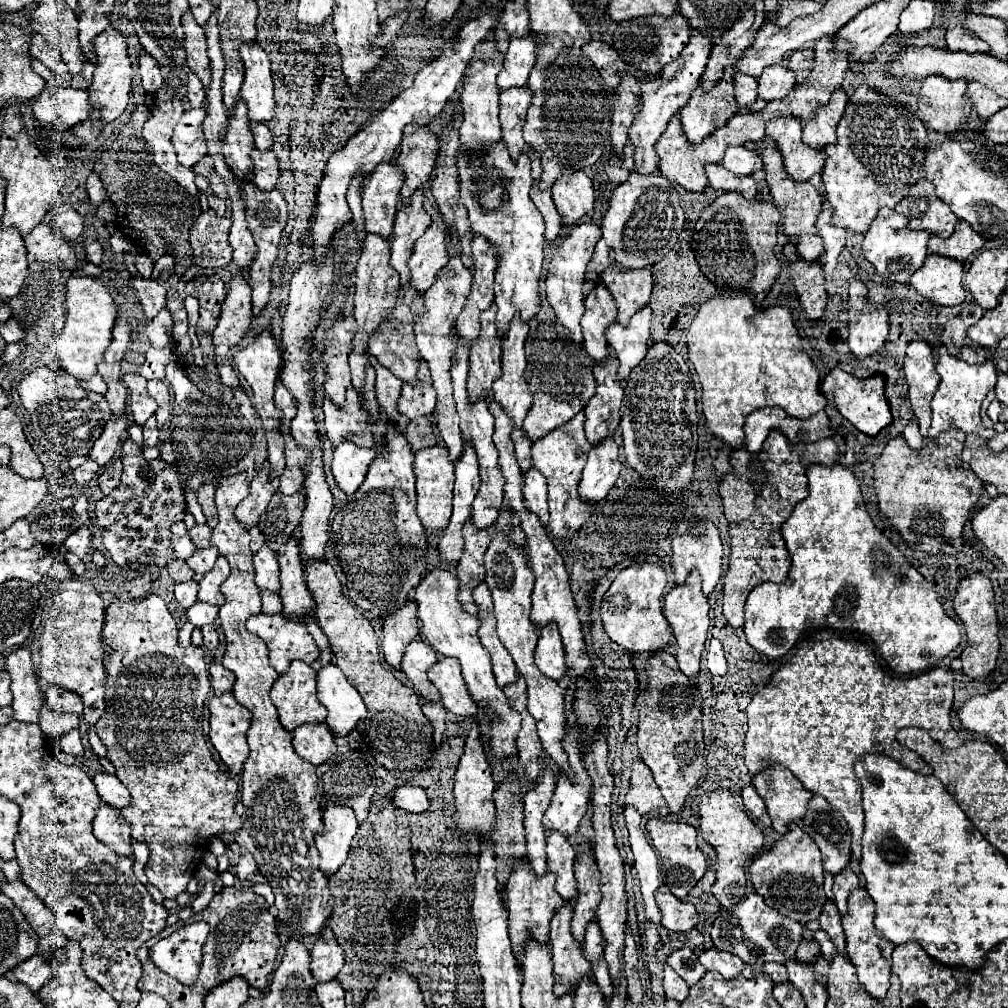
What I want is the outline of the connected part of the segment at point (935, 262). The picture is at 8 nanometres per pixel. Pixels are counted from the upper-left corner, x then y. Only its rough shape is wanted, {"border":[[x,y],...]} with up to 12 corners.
{"border":[[929,254],[909,284],[935,304],[965,300],[963,264]]}

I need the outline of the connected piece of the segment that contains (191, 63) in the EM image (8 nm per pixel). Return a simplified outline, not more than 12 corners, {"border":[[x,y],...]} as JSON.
{"border":[[191,10],[181,18],[187,66],[209,84],[209,58],[203,28]]}

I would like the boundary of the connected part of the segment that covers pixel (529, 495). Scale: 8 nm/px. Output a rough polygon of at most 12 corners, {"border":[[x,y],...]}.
{"border":[[537,468],[525,472],[525,506],[543,524],[547,512],[547,482]]}

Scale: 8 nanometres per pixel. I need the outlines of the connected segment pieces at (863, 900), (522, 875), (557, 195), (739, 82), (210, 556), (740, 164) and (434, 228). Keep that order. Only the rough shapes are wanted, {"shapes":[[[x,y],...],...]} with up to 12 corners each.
{"shapes":[[[865,888],[843,918],[847,956],[867,994],[889,990],[893,948],[873,926]],[[529,860],[507,882],[509,936],[515,954],[525,940],[549,940],[563,904],[555,876],[537,876]],[[583,170],[559,176],[551,192],[563,224],[575,224],[595,204]],[[735,72],[735,100],[749,106],[757,100],[757,78]],[[211,546],[187,560],[195,572],[213,568],[219,552]],[[727,148],[721,166],[733,174],[763,168],[755,150]],[[433,222],[409,258],[409,286],[421,294],[447,262],[447,224]]]}

